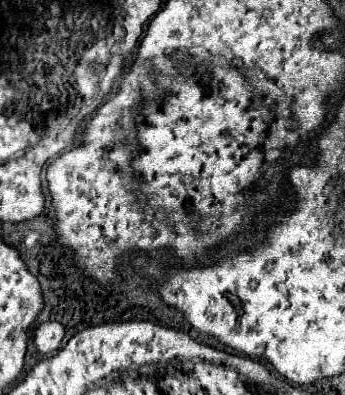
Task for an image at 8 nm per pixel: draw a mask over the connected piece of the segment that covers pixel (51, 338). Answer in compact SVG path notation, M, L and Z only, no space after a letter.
M43 322L33 330L33 340L39 352L49 354L59 350L63 334L65 334L65 328L59 322Z

